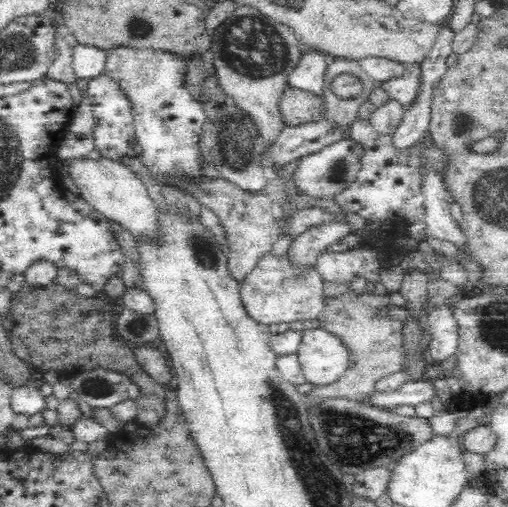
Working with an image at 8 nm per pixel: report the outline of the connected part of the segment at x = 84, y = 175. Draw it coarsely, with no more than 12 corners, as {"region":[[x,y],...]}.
{"region":[[68,158],[83,200],[133,236],[156,232],[157,208],[129,166]]}

